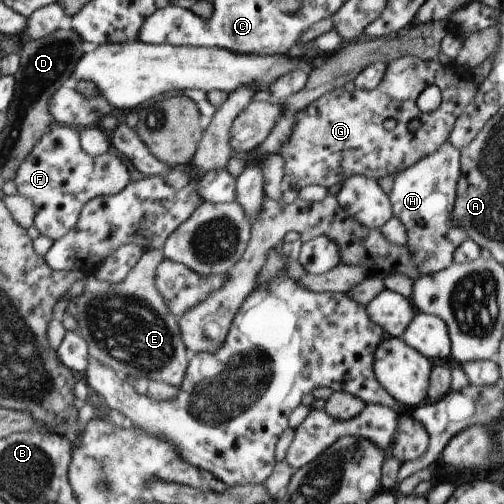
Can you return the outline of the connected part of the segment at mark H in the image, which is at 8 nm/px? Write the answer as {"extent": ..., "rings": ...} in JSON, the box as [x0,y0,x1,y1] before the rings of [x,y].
{"extent":[388,140,467,275],"rings":[[[448,140],[435,153],[421,158],[404,170],[394,173],[388,198],[392,204],[392,214],[406,229],[406,246],[412,253],[412,262],[420,275],[438,273],[453,263],[457,246],[467,235],[450,220],[450,213],[456,196],[459,179],[460,150],[456,150]]]}

